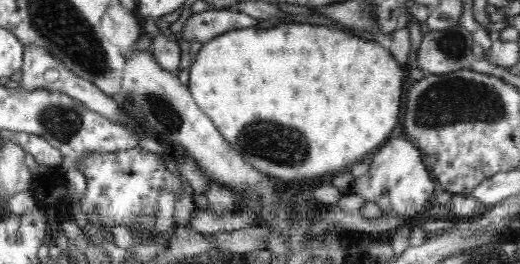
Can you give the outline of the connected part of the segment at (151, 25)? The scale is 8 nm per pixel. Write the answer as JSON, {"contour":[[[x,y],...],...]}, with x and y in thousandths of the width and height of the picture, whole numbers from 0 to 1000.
{"contour":[[[279,76],[273,83],[273,102],[277,121],[292,140],[290,189],[308,254],[338,280],[346,250],[348,201],[342,159],[312,133],[296,76]]]}

